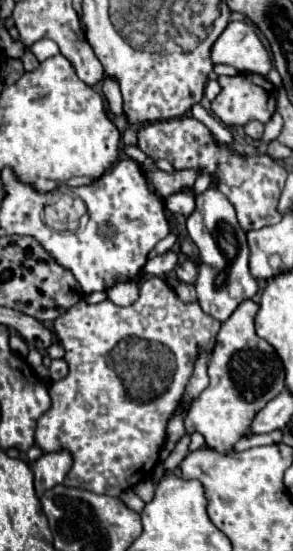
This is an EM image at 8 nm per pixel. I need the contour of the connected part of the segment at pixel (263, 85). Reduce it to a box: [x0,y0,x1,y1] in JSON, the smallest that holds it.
[212,74,276,126]

